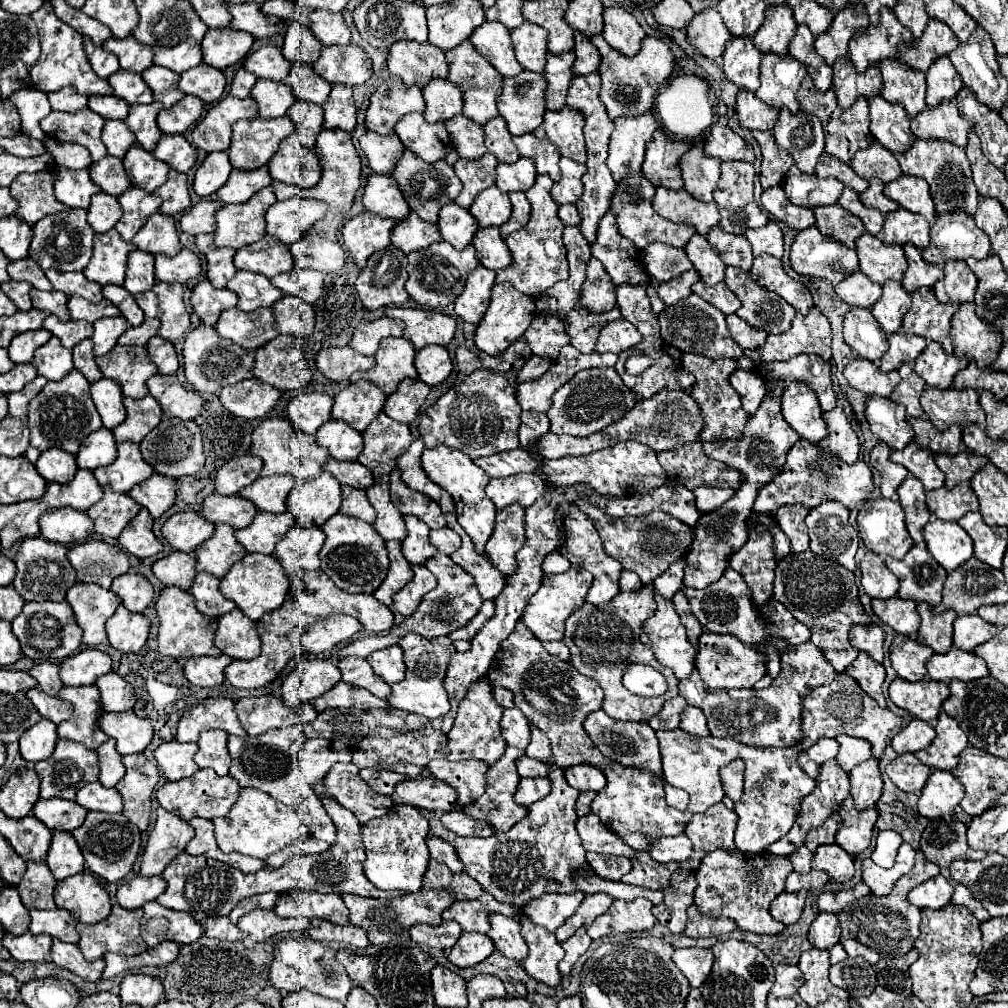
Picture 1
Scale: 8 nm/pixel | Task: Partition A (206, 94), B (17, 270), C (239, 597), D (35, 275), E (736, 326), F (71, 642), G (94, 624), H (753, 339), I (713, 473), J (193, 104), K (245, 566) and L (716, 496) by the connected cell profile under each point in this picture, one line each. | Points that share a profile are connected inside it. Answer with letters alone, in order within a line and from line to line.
A
B D
C K
E H
F
G
I
J
L

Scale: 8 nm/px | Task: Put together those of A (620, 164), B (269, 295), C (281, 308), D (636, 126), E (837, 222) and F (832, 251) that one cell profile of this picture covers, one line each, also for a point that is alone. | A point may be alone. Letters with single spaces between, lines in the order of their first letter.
A D
B
C
E
F

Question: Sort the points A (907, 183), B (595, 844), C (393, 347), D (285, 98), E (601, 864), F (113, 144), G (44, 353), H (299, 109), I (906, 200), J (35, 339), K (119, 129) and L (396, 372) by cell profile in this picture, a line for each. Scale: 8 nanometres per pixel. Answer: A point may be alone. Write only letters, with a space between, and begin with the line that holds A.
A I
B
C L
D
E
F K
G
H
J

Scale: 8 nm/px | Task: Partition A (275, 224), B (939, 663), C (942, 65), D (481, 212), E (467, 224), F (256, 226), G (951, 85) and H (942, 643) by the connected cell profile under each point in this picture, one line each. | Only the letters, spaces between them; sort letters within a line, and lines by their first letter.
A
B
C G
D
E
F
H

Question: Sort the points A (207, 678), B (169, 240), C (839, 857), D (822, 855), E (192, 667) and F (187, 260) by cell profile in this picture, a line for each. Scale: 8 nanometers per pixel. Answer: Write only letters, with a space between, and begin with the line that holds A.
A E
B
C D
F

